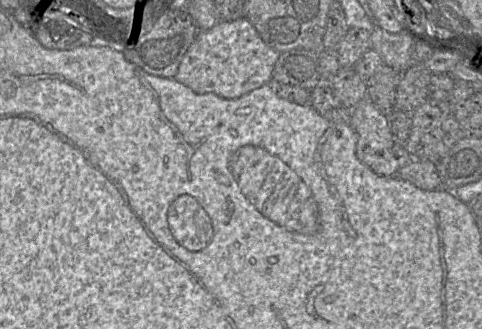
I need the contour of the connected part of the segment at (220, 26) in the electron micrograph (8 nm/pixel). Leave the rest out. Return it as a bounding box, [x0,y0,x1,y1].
[173,18,280,99]

